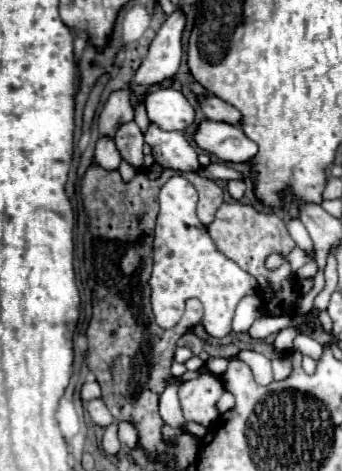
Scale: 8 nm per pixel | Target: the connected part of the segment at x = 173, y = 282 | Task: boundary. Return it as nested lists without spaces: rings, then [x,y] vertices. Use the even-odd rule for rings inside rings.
[[[182,175],[172,177],[162,189],[160,189],[160,213],[156,219],[156,237],[154,237],[154,271],[152,271],[152,311],[156,315],[156,321],[160,325],[172,327],[178,323],[178,309],[182,309],[182,303],[190,297],[196,297],[204,305],[204,317],[202,325],[212,337],[226,337],[232,331],[232,317],[238,301],[248,295],[256,293],[256,281],[250,277],[246,271],[242,271],[234,261],[230,261],[212,241],[208,235],[206,227],[198,221],[196,217],[196,203],[198,203],[198,193],[192,187],[188,179]]]

